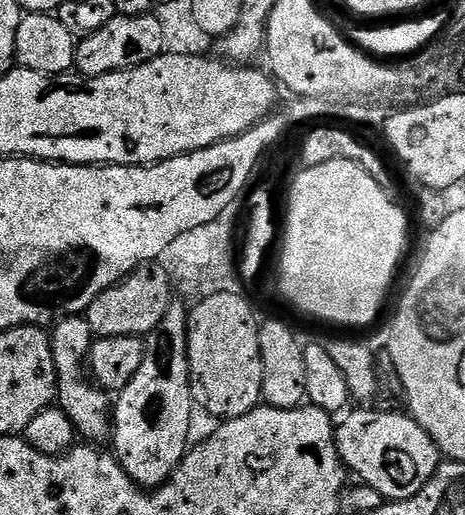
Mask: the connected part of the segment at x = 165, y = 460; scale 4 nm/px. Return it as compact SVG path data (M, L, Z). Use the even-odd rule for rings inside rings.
M179 302L172 303L171 309L161 322L146 337L144 361L132 380L118 393L113 404L113 455L119 465L129 474L131 481L143 490L154 490L167 483L189 451L187 435L191 432L191 371L189 370L189 338L187 325L189 312Z

